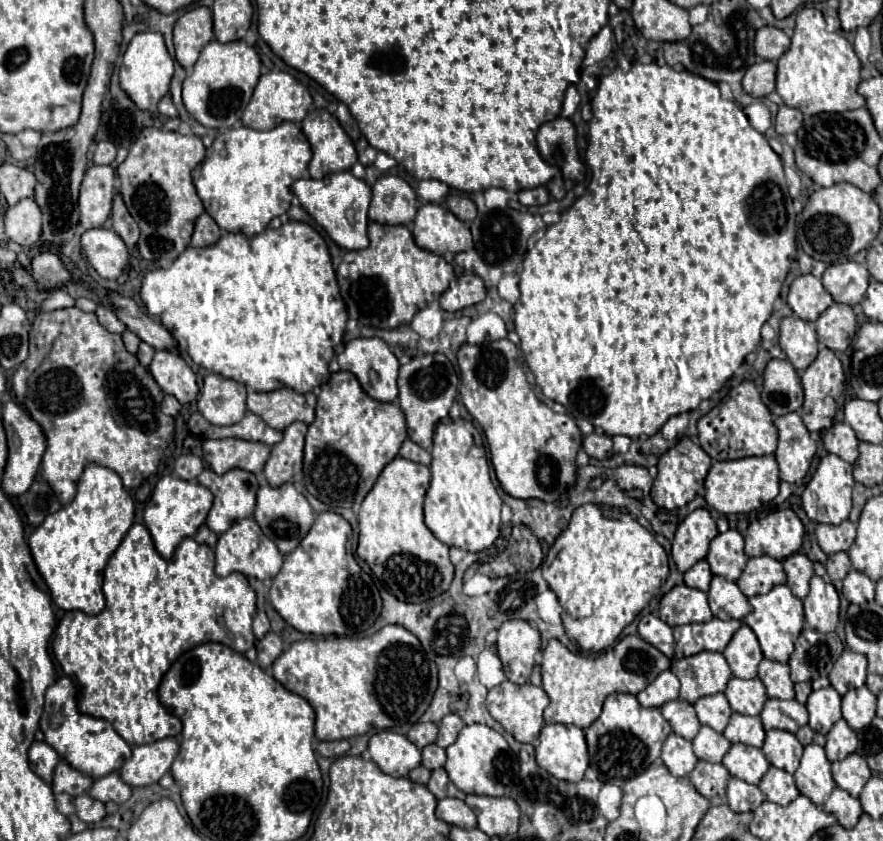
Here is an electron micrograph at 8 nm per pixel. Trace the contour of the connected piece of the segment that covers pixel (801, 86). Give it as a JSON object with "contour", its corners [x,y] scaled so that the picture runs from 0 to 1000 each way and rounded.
{"contour":[[[911,8],[901,20],[901,34],[895,58],[879,75],[879,111],[892,127],[906,130],[911,137],[924,134],[954,134],[981,125],[972,113],[974,70],[958,44],[935,37],[933,18],[922,8]]]}

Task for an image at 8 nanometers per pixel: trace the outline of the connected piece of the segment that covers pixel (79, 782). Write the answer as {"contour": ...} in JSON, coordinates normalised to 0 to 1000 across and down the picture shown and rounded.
{"contour":[[[68,905],[63,910],[61,924],[59,924],[61,943],[77,943],[79,948],[88,948],[88,945],[95,945],[102,938],[102,933],[104,933],[104,926],[82,914],[75,905]]]}

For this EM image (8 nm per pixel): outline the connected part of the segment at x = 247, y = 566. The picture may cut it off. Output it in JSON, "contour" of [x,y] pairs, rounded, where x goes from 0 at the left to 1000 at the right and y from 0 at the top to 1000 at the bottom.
{"contour":[[[274,617],[265,627],[260,627],[256,634],[251,634],[247,639],[245,684],[256,686],[256,684],[270,679],[270,681],[274,681],[279,686],[290,686],[290,688],[299,691],[299,688],[308,688],[317,679],[319,665],[322,662],[317,660],[317,655],[310,650],[310,646],[306,641],[301,641],[301,636],[297,636],[297,631],[288,622],[288,617]]]}

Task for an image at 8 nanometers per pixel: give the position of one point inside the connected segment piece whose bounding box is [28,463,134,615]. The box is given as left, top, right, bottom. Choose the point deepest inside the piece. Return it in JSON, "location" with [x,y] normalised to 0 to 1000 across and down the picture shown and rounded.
{"location":[80,652]}

